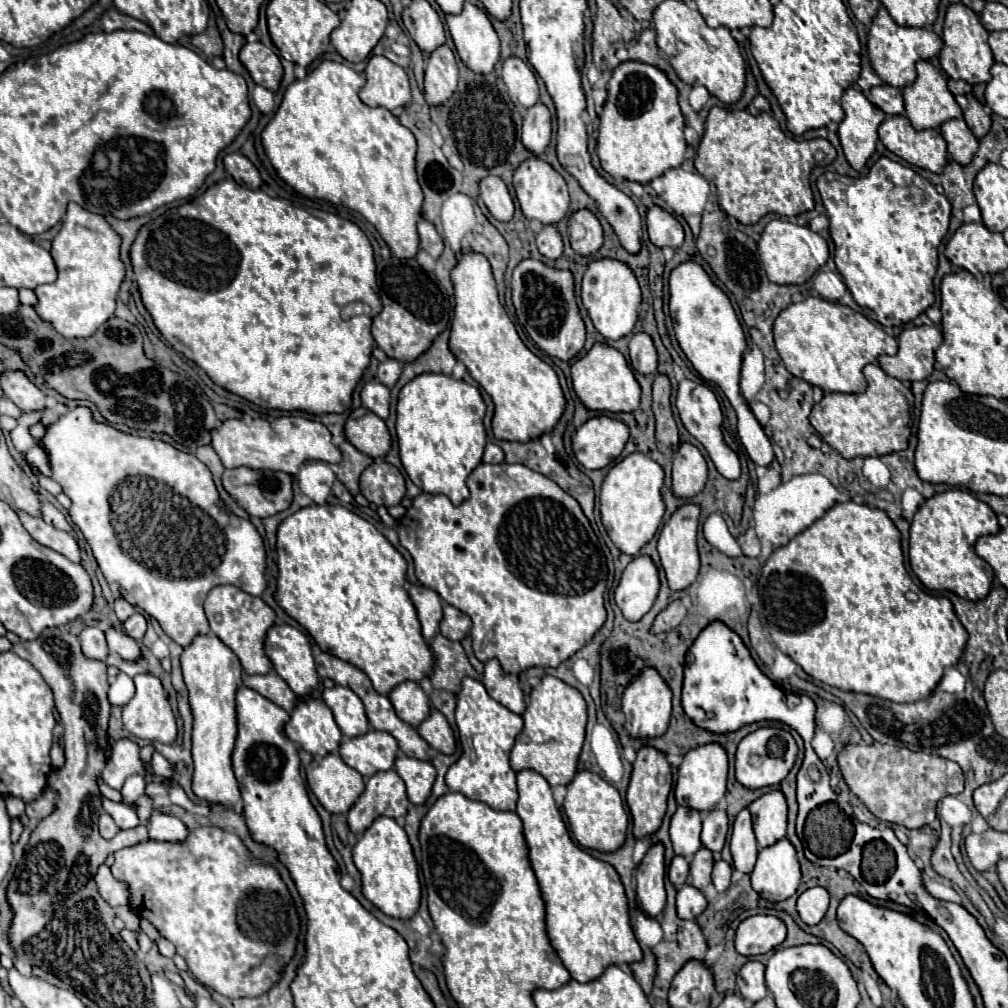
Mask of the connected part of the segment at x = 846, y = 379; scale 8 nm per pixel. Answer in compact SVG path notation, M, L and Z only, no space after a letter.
M806 297L802 303L792 303L790 307L786 307L774 321L774 339L778 355L782 357L786 369L794 377L800 377L806 383L820 387L824 393L864 393L866 383L862 369L868 363L876 363L878 355L894 355L898 351L896 337L888 335L884 329L868 321L862 313L852 311L850 307L836 301L826 301L822 297Z

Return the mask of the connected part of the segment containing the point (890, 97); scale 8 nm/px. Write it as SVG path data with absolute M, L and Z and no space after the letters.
M880 85L880 87L872 87L866 97L870 99L870 103L874 103L876 107L880 107L884 113L888 115L904 115L904 99L900 89L890 87L890 85Z

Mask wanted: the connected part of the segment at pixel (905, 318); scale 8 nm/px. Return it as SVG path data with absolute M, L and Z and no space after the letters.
M880 157L868 171L868 175L864 177L844 177L844 175L838 175L838 173L824 173L818 177L816 181L818 185L818 191L822 195L822 201L824 201L824 207L826 207L826 213L828 213L828 219L830 219L830 237L834 241L834 247L836 247L836 253L834 253L834 261L836 261L836 267L838 267L838 273L844 277L844 283L848 287L848 291L852 293L854 301L864 309L864 311L870 311L870 313L864 313L868 319L879 323L883 327L886 326L902 326L912 319L916 319L918 315L922 315L932 303L934 303L934 275L936 275L936 267L938 267L938 245L942 243L946 231L948 231L948 223L950 223L950 203L944 195L940 195L934 185L930 185L924 177L920 177L918 173L914 173L910 167L904 167L896 161L890 161L886 157Z

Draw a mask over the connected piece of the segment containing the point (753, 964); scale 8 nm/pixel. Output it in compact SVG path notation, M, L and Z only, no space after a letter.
M748 961L738 973L740 995L750 1003L760 1001L768 993L766 981L764 981L764 969L766 967L760 961Z

